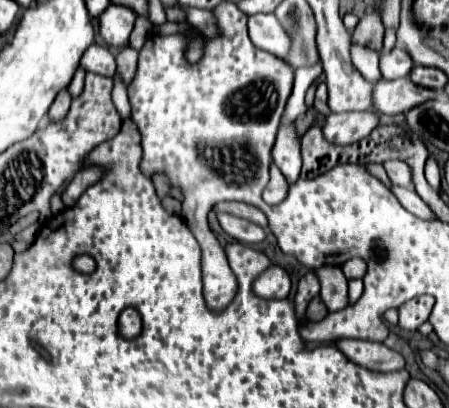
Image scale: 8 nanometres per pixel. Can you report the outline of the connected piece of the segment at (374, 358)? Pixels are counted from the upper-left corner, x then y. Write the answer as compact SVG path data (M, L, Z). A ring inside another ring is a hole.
M338 340L336 348L344 352L352 362L378 370L378 372L392 372L404 368L402 354L386 348L382 342L370 342L370 340Z

